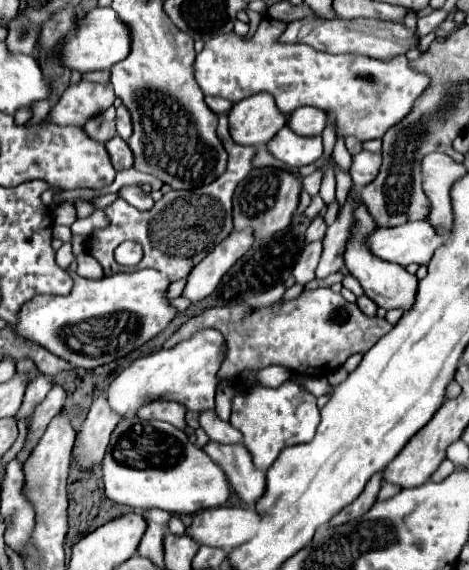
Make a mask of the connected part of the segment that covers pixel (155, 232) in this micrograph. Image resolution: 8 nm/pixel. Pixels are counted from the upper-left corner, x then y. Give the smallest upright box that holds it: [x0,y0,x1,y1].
[86,113,256,281]

